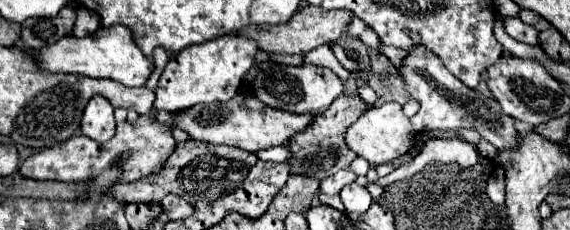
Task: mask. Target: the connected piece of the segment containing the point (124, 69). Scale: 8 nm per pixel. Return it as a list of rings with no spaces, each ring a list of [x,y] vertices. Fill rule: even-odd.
[[[112,25],[110,29],[100,27],[94,35],[88,35],[84,39],[68,35],[50,47],[42,47],[40,51],[28,51],[28,53],[32,53],[38,59],[42,69],[48,69],[52,73],[60,71],[60,73],[104,77],[120,81],[126,87],[142,87],[154,71],[152,59],[140,51],[140,47],[134,43],[132,31],[124,25]]]

